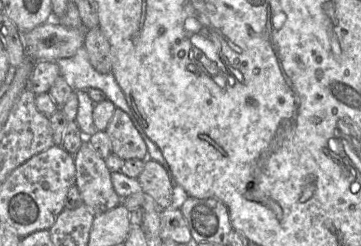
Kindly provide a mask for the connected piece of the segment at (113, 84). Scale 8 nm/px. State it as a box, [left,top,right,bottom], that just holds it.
[56,46,132,113]

